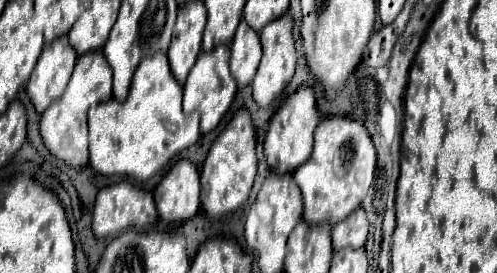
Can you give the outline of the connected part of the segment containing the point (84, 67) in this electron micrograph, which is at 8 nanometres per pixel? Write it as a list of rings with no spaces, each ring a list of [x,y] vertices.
[[[102,51],[98,53],[86,53],[86,57],[78,57],[78,65],[70,77],[70,83],[66,87],[66,93],[58,99],[58,101],[52,101],[50,107],[42,113],[42,119],[40,119],[40,135],[42,135],[42,141],[46,145],[46,149],[56,155],[58,159],[62,159],[66,165],[74,165],[74,167],[82,167],[82,165],[88,165],[88,127],[86,127],[86,111],[90,105],[94,103],[102,103],[106,99],[112,97],[112,69],[110,65],[106,63]]]

